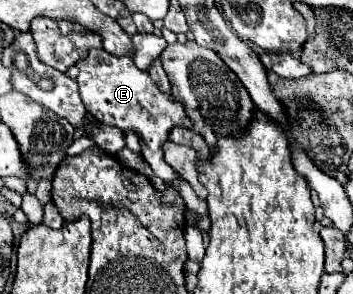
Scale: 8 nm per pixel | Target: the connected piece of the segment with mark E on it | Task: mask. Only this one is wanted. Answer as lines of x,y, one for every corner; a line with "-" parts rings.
91,49
91,53
77,63
77,69
79,69
79,75
77,75
77,85
79,85
79,97
87,109
89,115
93,115
99,123
107,123
111,127
117,127
121,131
135,131
135,135
139,137
141,141
141,151
143,151
143,157
145,161
149,163
149,167
153,169
155,177
171,183
173,179
177,179
179,175
163,161
163,151
161,151
161,145
169,139
169,131
173,127
191,127
191,121
183,109
183,105
179,105
177,101
173,101
171,97
163,95
157,87
155,87
155,81
151,81
149,73
137,69
137,65
129,59
129,57
115,57
111,53
107,53
105,49

